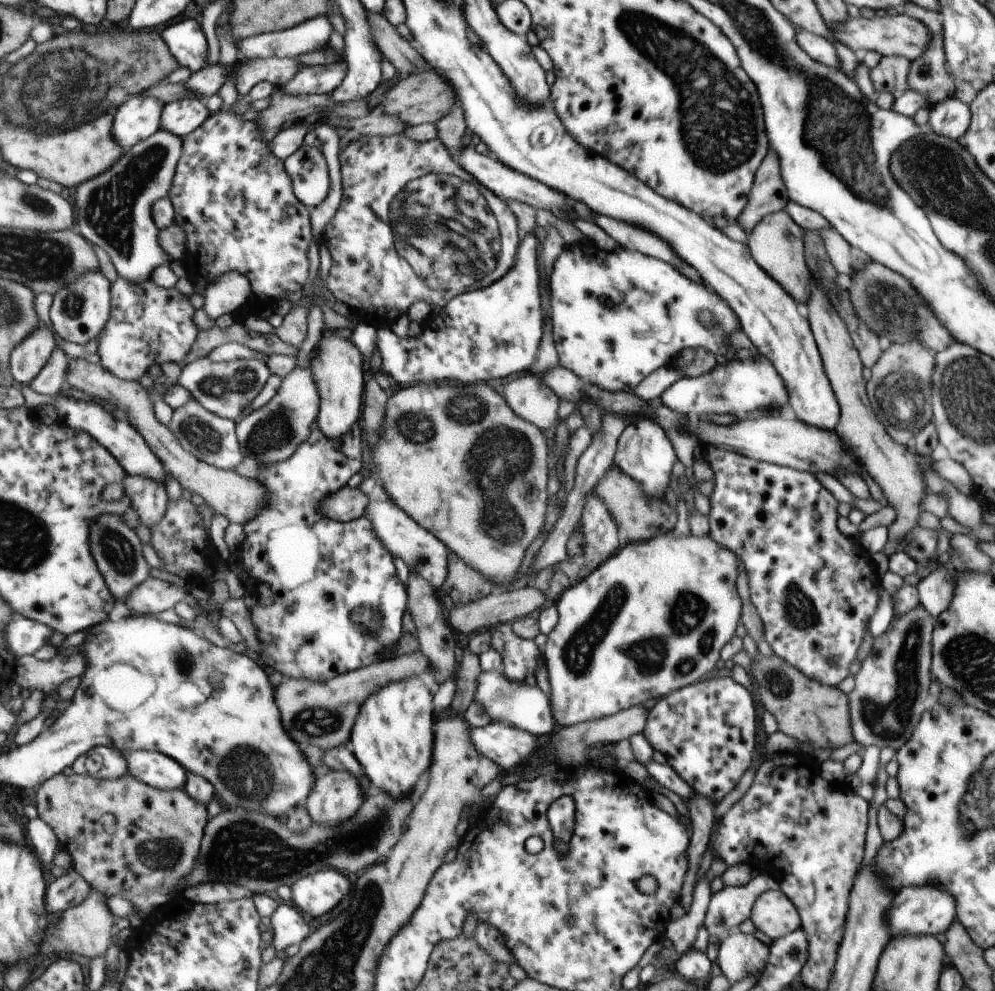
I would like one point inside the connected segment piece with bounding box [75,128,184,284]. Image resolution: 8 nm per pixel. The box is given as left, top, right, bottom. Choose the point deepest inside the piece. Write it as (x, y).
(115, 211)

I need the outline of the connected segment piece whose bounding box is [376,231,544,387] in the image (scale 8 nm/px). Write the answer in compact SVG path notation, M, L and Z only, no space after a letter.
M530 232L519 244L514 266L490 286L458 293L441 313L431 316L430 328L417 337L400 338L391 327L377 327L381 371L395 387L416 382L443 380L474 384L520 374L536 360L543 335L540 278L536 233Z

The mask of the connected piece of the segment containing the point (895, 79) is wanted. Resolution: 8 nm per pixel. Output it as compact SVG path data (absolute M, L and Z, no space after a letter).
M883 55L876 68L870 70L870 80L878 92L902 92L909 90L908 75L911 61L905 56Z

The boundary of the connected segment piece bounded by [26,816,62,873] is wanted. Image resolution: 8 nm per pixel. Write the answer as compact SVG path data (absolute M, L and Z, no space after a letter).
M41 816L30 820L26 828L33 848L51 873L56 865L56 856L62 849L58 833Z

